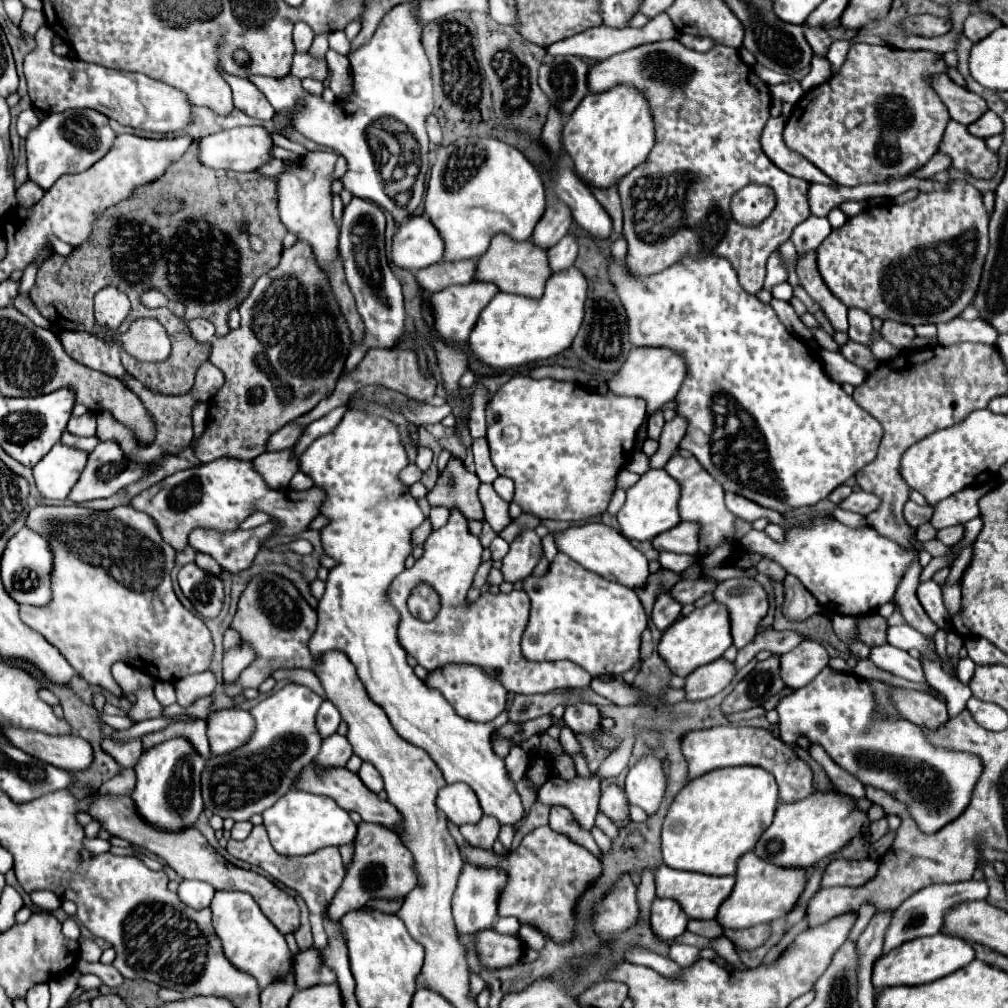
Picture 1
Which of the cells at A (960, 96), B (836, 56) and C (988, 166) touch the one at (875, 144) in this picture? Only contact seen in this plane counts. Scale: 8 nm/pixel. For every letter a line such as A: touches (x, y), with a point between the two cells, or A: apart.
A: touches (937, 95)
B: touches (844, 61)
C: touches (941, 135)

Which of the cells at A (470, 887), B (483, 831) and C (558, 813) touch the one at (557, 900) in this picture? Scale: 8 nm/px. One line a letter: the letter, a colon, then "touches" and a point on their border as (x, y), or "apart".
A: touches (493, 866)
B: touches (479, 848)
C: touches (574, 841)

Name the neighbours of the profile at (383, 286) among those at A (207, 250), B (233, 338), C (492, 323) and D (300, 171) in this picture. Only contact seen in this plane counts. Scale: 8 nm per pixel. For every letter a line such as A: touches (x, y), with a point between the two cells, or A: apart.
A: apart
B: touches (345, 361)
C: apart
D: touches (338, 242)

